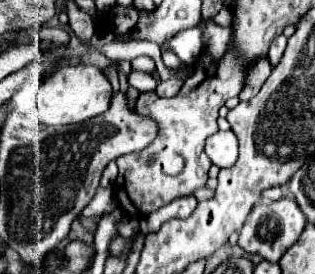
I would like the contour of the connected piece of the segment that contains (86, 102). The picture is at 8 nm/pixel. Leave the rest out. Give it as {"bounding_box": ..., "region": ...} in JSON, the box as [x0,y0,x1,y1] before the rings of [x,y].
{"bounding_box":[36,64,112,126],"region":[[[92,64],[62,66],[54,74],[50,74],[40,86],[40,92],[36,96],[38,120],[40,124],[46,124],[46,126],[78,124],[108,110],[110,98],[112,98],[112,86],[100,68]]]}

